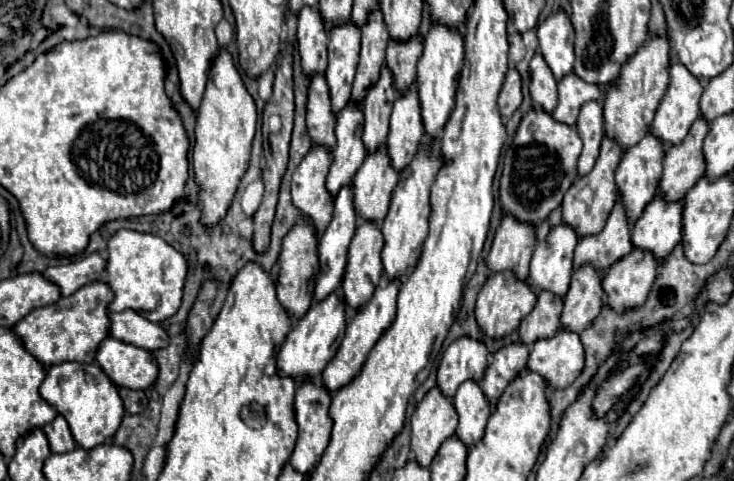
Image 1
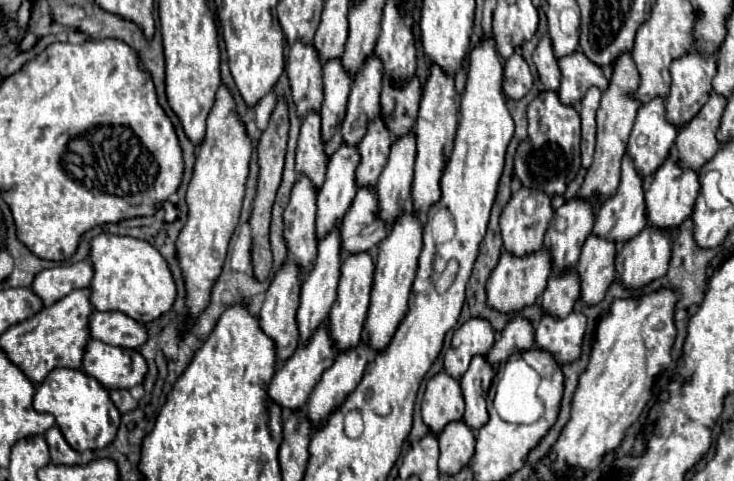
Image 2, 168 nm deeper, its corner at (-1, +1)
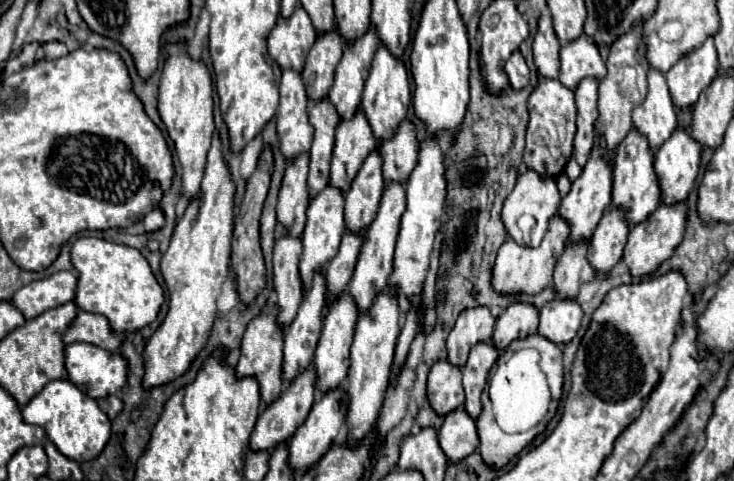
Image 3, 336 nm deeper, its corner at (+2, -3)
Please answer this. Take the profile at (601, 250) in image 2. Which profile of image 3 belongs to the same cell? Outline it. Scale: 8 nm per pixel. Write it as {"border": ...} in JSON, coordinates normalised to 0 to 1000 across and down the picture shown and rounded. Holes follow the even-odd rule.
{"border":[[[827,432],[811,486],[805,491],[802,545],[813,570],[827,570],[849,532],[849,516],[857,486],[857,462],[851,437]]]}

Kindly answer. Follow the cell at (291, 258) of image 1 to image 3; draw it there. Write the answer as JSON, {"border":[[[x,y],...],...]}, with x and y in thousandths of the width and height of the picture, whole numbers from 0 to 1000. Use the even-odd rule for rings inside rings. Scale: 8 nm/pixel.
{"border":[[[369,636],[364,649],[356,649],[356,657],[350,657],[328,711],[328,740],[326,740],[326,757],[320,765],[323,786],[334,786],[342,782],[353,794],[353,811],[356,811],[356,832],[358,840],[369,836],[369,827],[380,827],[380,811],[386,811],[386,790],[383,790],[383,757],[386,757],[386,690],[375,665],[377,657],[377,636]]]}

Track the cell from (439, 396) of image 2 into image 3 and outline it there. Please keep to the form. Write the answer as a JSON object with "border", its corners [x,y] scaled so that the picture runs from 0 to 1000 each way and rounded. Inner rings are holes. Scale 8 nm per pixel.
{"border":[[[595,748],[584,773],[582,823],[590,852],[601,865],[631,844],[634,815],[628,798],[628,765],[614,761],[609,748]]]}

